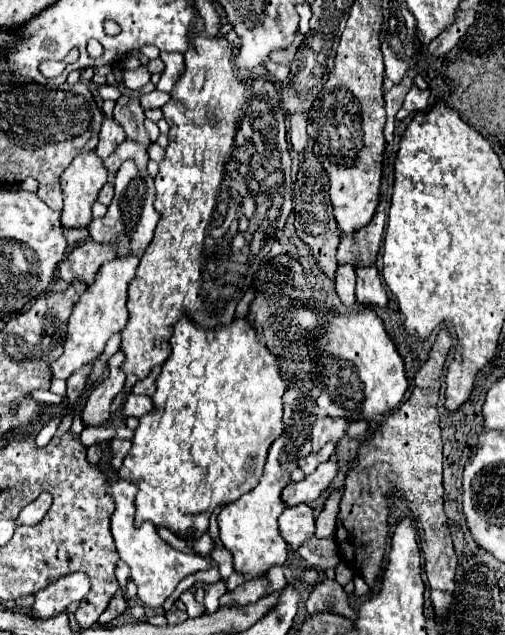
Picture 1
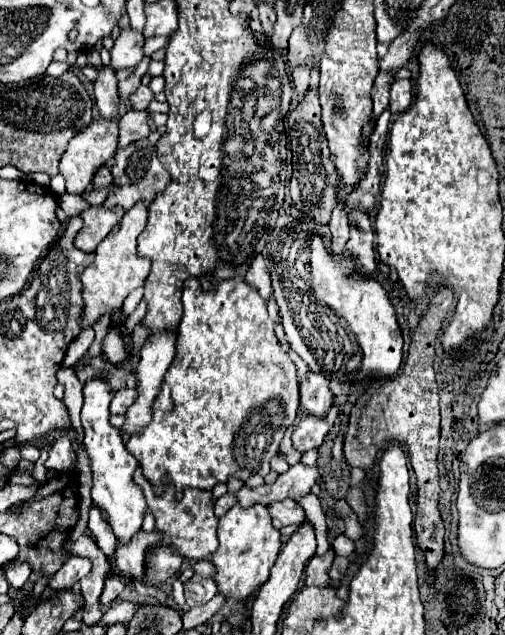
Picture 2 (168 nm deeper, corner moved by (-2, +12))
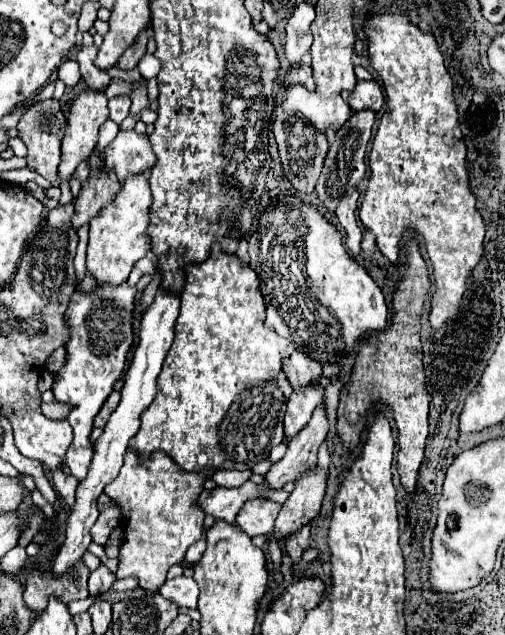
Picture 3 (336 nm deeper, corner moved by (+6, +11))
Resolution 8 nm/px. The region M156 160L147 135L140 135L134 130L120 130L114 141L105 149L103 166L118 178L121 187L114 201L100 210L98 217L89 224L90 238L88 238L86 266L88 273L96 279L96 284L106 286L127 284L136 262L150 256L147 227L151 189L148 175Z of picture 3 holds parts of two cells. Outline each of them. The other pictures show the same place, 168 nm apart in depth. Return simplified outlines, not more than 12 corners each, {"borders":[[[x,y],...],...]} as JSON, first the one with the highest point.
{"borders":[[[120,130],[103,166],[123,186],[149,175],[156,160],[146,134]],[[148,175],[128,177],[89,224],[87,271],[127,284],[150,256]]]}

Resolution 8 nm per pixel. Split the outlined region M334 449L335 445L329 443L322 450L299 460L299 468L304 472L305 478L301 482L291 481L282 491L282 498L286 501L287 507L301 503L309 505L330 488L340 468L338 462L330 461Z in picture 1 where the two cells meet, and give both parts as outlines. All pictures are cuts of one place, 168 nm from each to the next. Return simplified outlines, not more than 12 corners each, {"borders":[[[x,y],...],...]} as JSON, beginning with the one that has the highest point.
{"borders":[[[326,444],[322,450],[299,460],[305,476],[317,472],[320,464],[330,461],[335,445]],[[338,462],[320,464],[282,491],[287,507],[309,505],[330,488]]]}

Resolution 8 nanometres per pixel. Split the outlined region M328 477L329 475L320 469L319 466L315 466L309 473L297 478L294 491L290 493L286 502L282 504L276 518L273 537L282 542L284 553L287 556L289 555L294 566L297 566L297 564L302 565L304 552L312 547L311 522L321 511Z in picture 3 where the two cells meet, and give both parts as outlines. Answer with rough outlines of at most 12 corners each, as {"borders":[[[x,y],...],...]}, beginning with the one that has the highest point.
{"borders":[[[319,466],[297,478],[273,537],[283,542],[321,511],[328,477]],[[311,524],[282,542],[292,564],[302,565],[312,547]]]}

